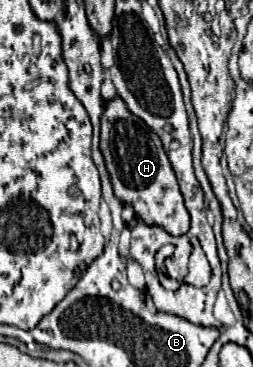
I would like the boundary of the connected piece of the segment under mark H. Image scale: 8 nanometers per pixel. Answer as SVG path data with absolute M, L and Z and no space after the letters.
M115 97L105 105L101 115L101 153L111 177L115 195L131 205L145 223L159 223L171 235L183 235L189 231L189 211L183 203L175 173L163 151L161 139L123 103Z

